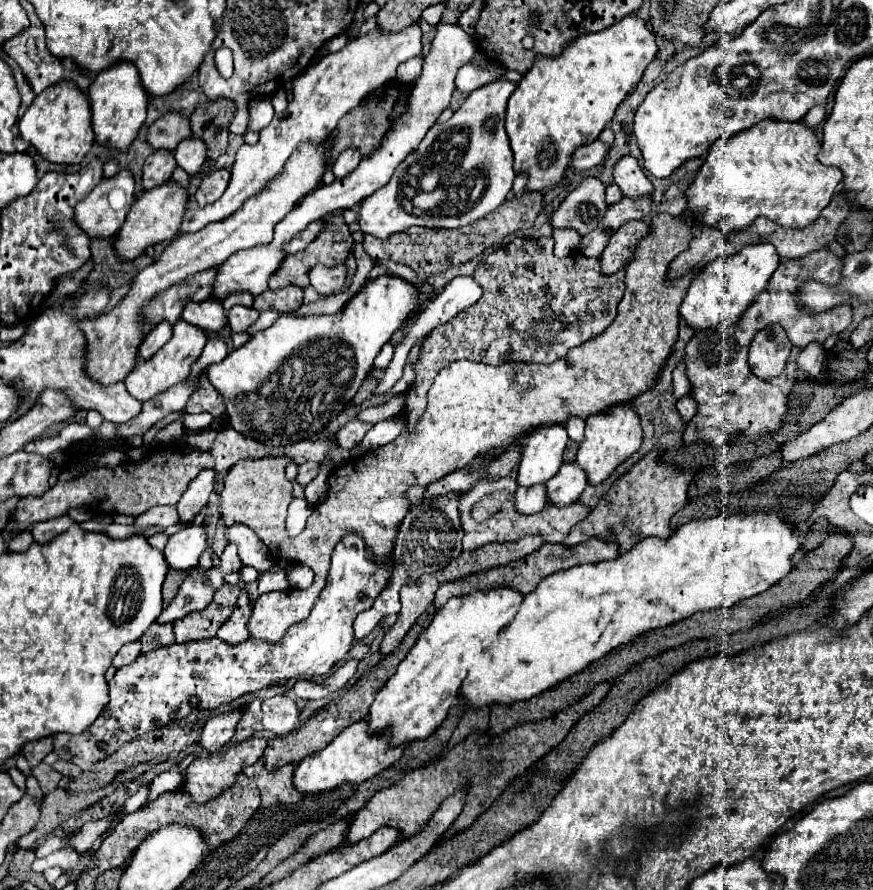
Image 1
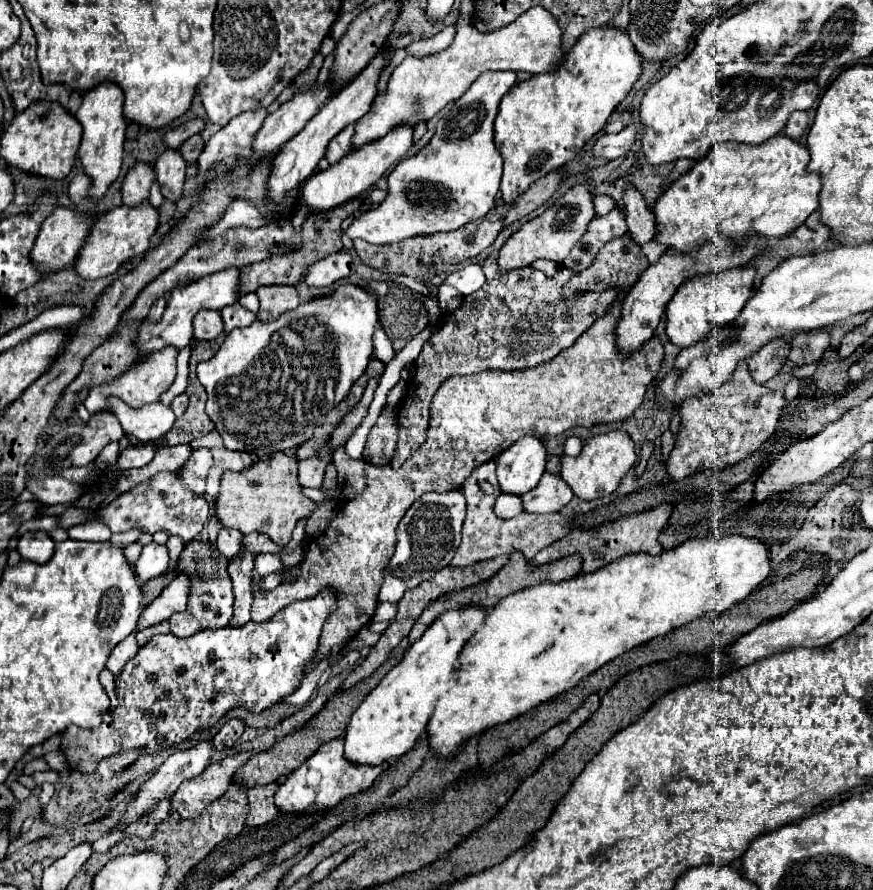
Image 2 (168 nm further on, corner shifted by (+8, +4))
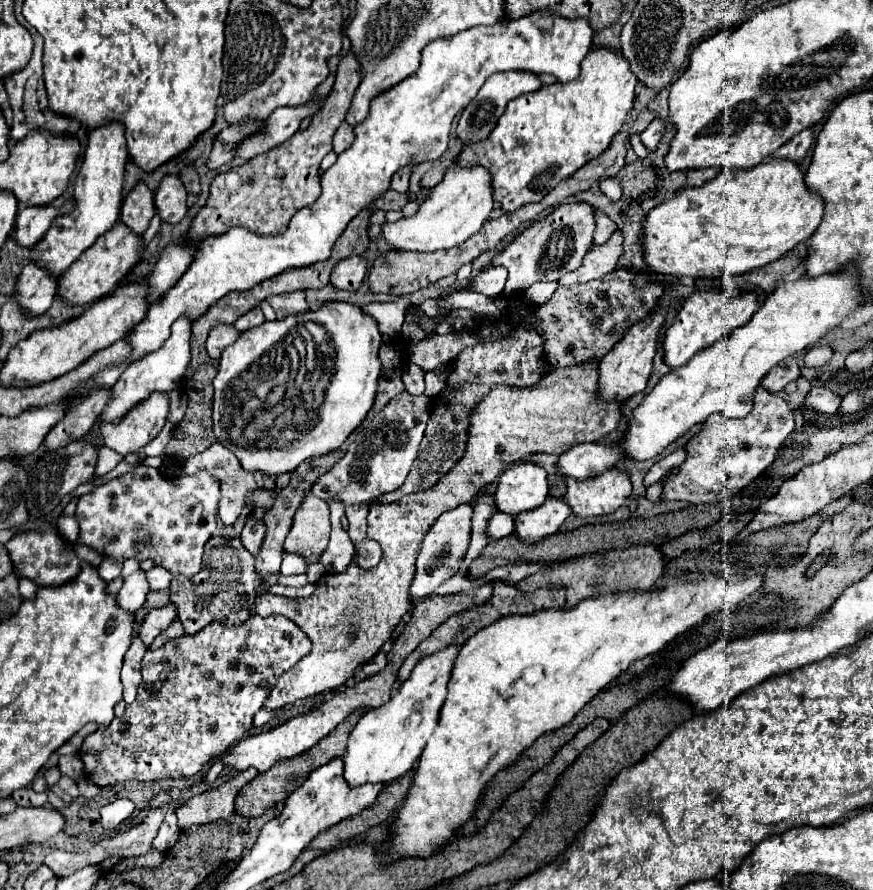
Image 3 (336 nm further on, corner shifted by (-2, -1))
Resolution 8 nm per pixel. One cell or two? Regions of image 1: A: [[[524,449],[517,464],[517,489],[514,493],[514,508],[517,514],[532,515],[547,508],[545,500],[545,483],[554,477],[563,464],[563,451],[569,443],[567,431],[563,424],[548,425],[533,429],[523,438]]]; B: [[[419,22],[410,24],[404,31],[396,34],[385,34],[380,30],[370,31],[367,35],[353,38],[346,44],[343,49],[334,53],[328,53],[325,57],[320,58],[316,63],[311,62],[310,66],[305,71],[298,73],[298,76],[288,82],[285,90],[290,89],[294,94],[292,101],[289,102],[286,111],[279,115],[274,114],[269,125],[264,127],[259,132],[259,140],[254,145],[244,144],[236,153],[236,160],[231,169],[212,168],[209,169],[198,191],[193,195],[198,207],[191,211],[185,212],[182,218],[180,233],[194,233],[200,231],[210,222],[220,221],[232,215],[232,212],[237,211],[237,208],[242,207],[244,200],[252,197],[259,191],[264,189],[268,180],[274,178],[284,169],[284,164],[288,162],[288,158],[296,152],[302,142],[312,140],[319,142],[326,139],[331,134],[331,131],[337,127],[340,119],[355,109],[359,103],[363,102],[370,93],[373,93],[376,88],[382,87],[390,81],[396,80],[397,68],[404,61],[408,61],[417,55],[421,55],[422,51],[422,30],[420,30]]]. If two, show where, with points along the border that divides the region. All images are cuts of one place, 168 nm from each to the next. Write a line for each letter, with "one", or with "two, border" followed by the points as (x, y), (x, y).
A: two, border (544, 484), (530, 486), (517, 486)
B: two, border (230, 169), (228, 184), (221, 195), (203, 206), (198, 206)

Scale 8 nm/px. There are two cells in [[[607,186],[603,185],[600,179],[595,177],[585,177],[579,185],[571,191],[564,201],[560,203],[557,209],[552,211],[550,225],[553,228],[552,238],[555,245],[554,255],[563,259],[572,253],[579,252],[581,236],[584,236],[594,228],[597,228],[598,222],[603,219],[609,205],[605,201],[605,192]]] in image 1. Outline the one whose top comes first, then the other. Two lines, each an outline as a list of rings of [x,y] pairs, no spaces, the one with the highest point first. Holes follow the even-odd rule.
[[[583,178],[560,206],[552,211],[549,220],[553,230],[573,229],[580,236],[592,232],[609,207],[605,201],[606,188],[598,178]]]
[[[553,230],[551,236],[555,242],[553,253],[557,258],[563,259],[572,253],[579,252],[581,236],[575,230]]]

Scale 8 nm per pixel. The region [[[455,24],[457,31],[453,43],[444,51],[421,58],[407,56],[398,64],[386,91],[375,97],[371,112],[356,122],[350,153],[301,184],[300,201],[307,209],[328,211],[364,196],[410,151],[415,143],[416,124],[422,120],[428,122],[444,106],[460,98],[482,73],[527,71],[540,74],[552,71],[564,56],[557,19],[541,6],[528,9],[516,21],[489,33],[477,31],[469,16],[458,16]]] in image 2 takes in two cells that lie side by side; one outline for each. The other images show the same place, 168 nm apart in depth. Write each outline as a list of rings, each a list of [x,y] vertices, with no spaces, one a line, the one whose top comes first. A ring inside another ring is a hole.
[[[534,6],[528,9],[525,13],[521,13],[516,21],[489,33],[477,31],[473,26],[473,20],[469,16],[465,18],[458,16],[455,24],[457,31],[453,43],[444,51],[425,55],[425,57],[421,58],[407,56],[398,64],[389,78],[386,91],[375,97],[371,112],[356,122],[356,134],[353,135],[352,139],[353,148],[361,147],[366,143],[375,142],[376,139],[383,138],[394,127],[407,125],[415,128],[419,121],[425,120],[428,122],[440,109],[460,98],[484,72],[527,71],[531,74],[540,74],[552,71],[553,68],[557,67],[557,64],[560,64],[564,56],[563,51],[561,51],[562,32],[557,19],[554,19],[552,14],[541,6]]]
[[[403,125],[394,127],[388,134],[375,142],[366,143],[361,147],[352,148],[348,155],[345,155],[335,165],[329,165],[326,170],[319,171],[309,177],[304,184],[301,184],[300,201],[311,212],[328,211],[347,201],[361,198],[369,192],[376,183],[382,179],[382,175],[400,161],[415,143],[414,128]]]

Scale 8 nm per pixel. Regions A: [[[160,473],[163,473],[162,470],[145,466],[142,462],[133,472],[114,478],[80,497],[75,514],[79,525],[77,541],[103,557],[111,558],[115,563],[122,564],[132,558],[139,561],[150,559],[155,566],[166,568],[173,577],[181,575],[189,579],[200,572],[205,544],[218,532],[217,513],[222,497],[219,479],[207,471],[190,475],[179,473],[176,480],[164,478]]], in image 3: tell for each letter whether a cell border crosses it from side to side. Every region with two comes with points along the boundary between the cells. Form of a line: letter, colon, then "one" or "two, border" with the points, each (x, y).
A: one

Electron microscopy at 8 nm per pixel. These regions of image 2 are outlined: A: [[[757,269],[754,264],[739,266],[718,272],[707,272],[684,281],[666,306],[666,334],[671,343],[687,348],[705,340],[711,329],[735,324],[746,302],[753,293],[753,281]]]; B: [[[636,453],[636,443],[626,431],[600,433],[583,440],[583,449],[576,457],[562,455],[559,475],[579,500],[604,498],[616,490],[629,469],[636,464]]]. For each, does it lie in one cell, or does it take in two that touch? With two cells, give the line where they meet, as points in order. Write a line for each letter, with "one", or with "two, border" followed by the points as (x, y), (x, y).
A: one
B: one

